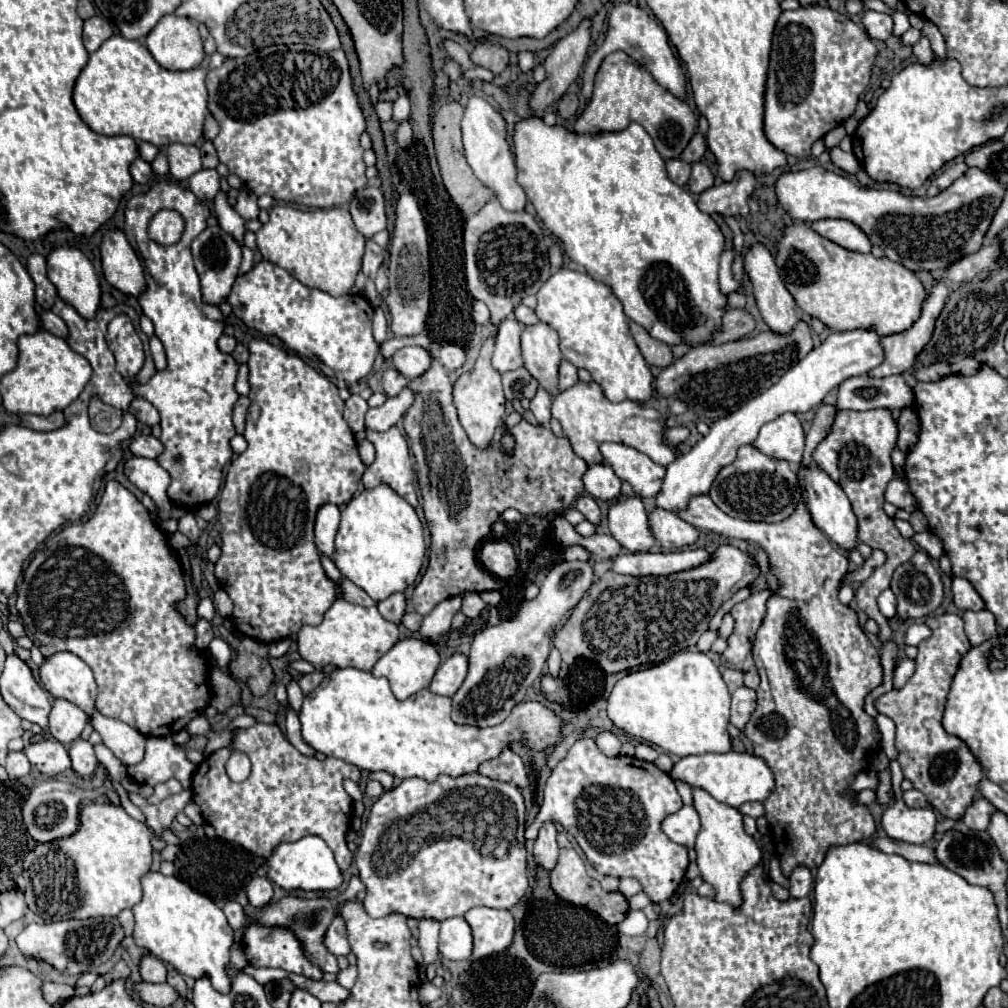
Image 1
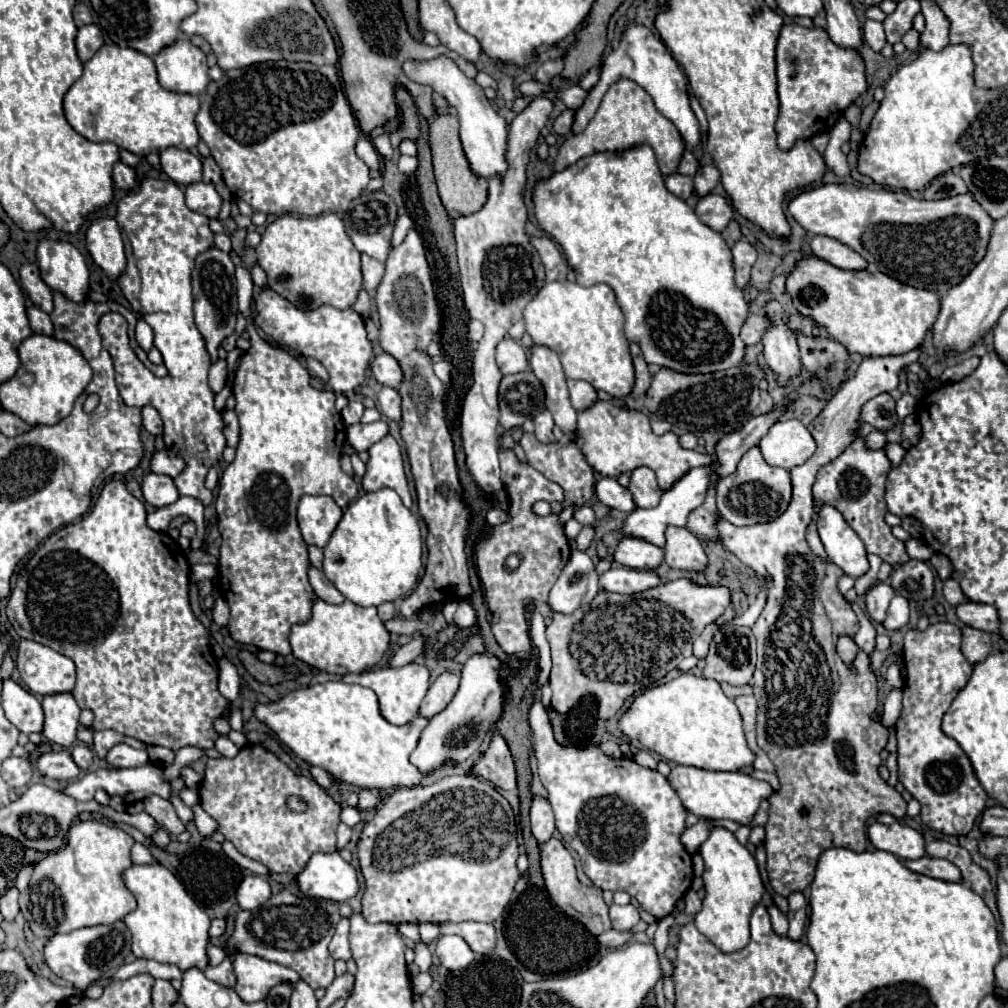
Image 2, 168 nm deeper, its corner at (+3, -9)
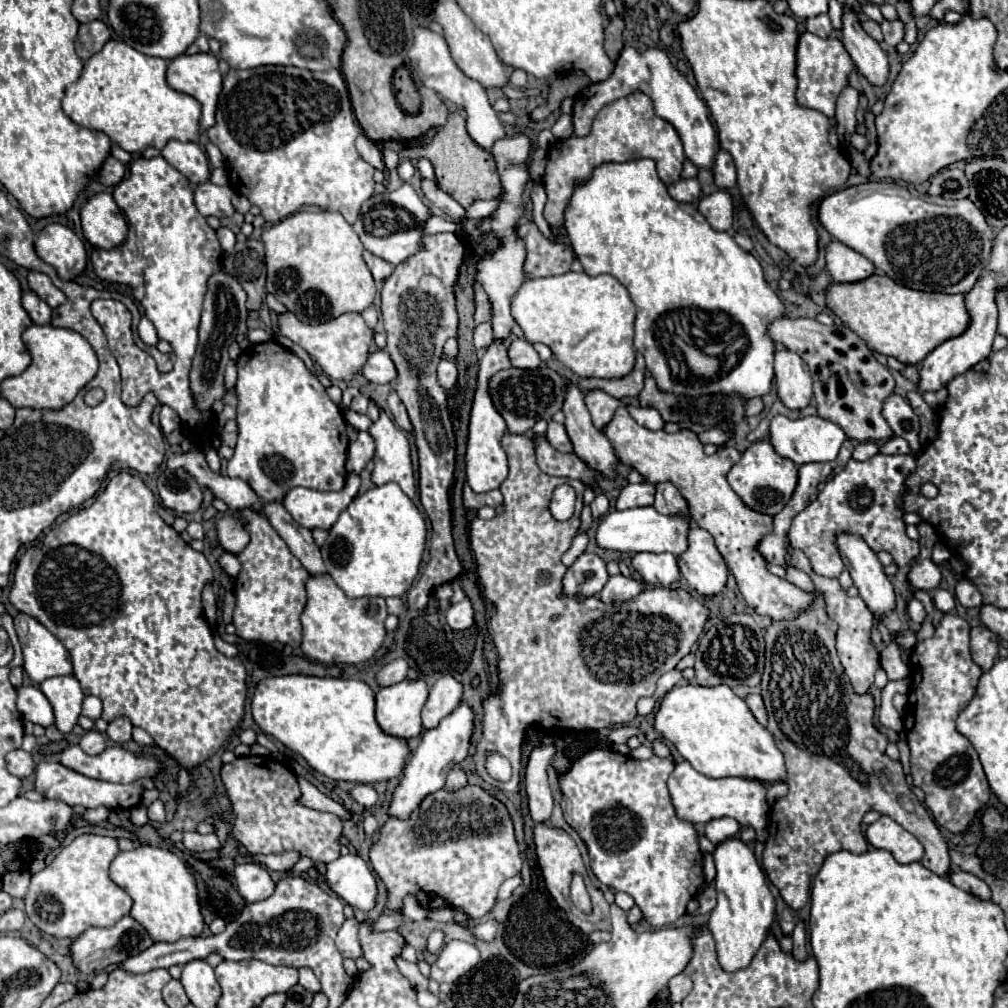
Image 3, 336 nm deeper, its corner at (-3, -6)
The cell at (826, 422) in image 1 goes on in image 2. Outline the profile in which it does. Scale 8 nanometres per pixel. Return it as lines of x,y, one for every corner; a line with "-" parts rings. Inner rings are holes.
914,348
900,356
868,356
860,362
856,374
842,386
842,390
830,398
830,402
820,410
820,414
808,424
810,434
816,440
816,452
802,466
790,470
792,474
792,500
788,510
776,518
774,522
756,524
756,526
734,526
724,518
716,522
720,542
736,554
746,566
750,566
760,578
766,580
766,606
758,616
752,632
758,642
758,662
752,678
754,696
758,700
758,724
756,724
756,740
758,746
768,754
772,764
776,766
776,776
780,780
780,790
774,792
768,802
768,822
766,822
766,856
768,856
768,878
772,888
780,896
788,896
796,890
804,890
812,878
818,856
832,848
848,848
854,852
863,852
867,848
866,820
878,812
888,812
896,818
906,814
904,798
888,786
878,776
880,752
888,742
888,730
870,718
870,714
878,706
878,678
870,670
870,656
866,652
858,652
852,666
846,666
834,642
834,622
844,628
844,636
854,638
860,624
852,606
838,590
838,578
844,572
830,560
816,556
808,542
806,530
814,516
814,496
812,484
816,478
816,470
838,454
844,452
848,442
852,442
852,434
860,426
860,406
882,392
892,392
898,388
900,374
906,374
906,366
918,362
920,348

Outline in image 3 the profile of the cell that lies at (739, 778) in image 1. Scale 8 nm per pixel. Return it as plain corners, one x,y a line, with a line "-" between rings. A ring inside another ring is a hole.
688,761
676,765
668,779
668,791
672,799
672,807
676,817
688,823
708,823
720,817
732,817
740,825
754,827
756,839
766,841
768,837
768,823
770,823
770,805
766,801
766,789
760,781
740,779
740,777
726,777
726,779
710,779
698,773

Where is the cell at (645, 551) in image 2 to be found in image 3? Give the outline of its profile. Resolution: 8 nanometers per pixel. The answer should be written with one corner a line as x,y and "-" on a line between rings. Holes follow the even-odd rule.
636,553
632,557
632,567
648,585
670,587
672,583
680,581
678,559
672,553

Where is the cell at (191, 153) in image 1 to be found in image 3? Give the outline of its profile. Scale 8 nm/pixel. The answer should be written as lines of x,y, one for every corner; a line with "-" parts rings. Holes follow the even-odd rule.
168,141
162,149
162,157
178,169
190,183
206,183
210,179
210,165
206,153
200,149
198,143
182,143
182,141

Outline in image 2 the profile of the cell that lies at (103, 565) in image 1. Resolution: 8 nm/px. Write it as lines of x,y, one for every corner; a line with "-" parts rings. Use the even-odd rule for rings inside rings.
110,480
104,486
100,498
96,500
94,510
86,518
54,532
30,556
30,560
18,572
18,582
8,598
6,614
8,614
8,620
12,622
14,630
18,632
18,636
44,644
44,646
68,656
76,664
76,670
78,670
76,702
80,708
94,712
94,730
114,730
118,734
132,736
144,744
166,746
170,750
178,750
182,746
212,748
214,738
218,736
212,728
212,720
222,716
222,710
226,708
228,700
224,696
220,696
220,692
218,692
218,664
216,664
216,658
212,658
212,652
208,648
206,630
192,614
192,608
188,602
188,578
190,578
190,564
188,564
186,552
166,532
154,532
152,528
148,528
144,504
140,500
136,500
120,480

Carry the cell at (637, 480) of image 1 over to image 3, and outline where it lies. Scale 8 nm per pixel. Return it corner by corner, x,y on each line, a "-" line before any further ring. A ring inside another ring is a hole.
658,483
656,485
656,501
654,509
662,515
684,515
690,523
694,521
688,509
686,499
680,495
680,491
672,483

